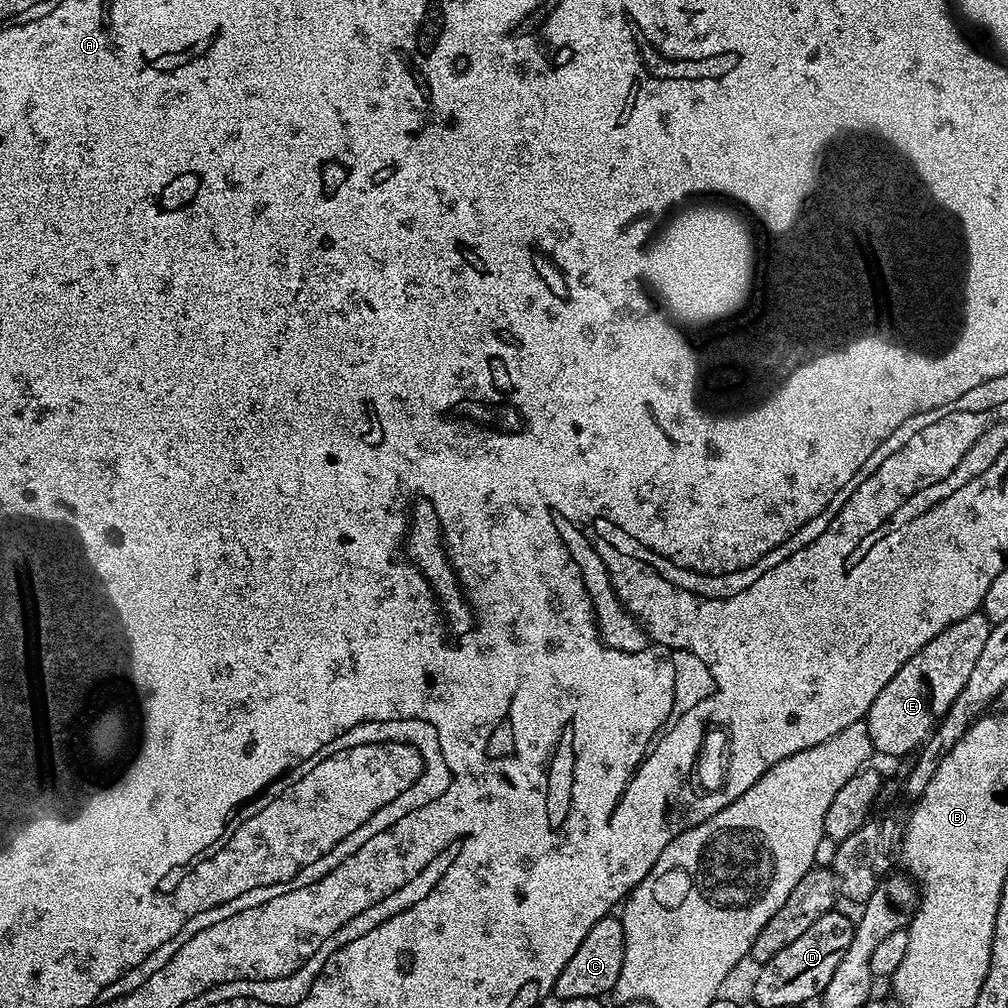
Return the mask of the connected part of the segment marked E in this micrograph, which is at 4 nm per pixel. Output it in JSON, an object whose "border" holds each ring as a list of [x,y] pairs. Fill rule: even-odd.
{"border":[[[983,611],[971,612],[966,614],[966,618],[958,618],[958,622],[946,626],[938,638],[930,638],[930,642],[926,642],[926,646],[922,646],[922,650],[918,650],[918,654],[914,654],[914,658],[910,658],[910,662],[906,662],[906,666],[902,666],[898,674],[886,682],[886,686],[882,686],[882,694],[874,698],[874,706],[870,706],[866,717],[870,742],[879,755],[881,752],[884,756],[911,757],[928,741],[946,710],[950,710],[954,698],[962,694],[962,686],[966,686],[966,678],[970,678],[978,657],[982,655],[982,649],[986,647],[986,638],[990,638],[992,626],[992,621],[984,617]]]}

